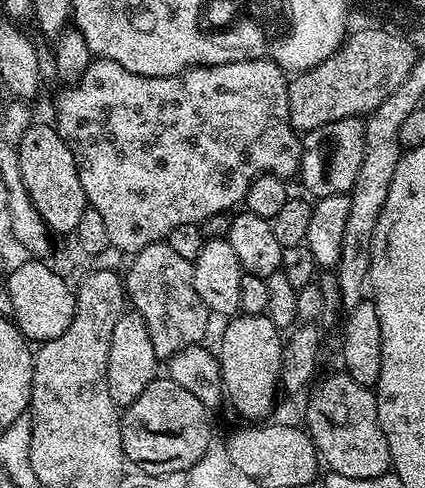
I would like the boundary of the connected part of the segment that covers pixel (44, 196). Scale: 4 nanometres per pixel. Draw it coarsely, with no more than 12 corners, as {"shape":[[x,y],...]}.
{"shape":[[34,123],[18,150],[23,183],[55,234],[87,207],[75,155]]}

